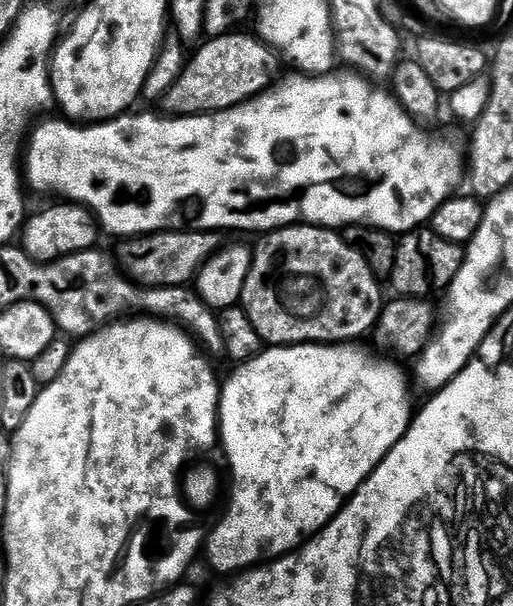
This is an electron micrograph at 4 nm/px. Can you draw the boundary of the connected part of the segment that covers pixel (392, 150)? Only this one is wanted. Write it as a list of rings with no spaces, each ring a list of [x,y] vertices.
[[[333,71],[323,75],[295,75],[296,77],[281,76],[279,80],[268,86],[267,89],[262,90],[257,97],[252,97],[248,101],[243,101],[241,105],[235,105],[229,109],[223,109],[217,113],[204,113],[201,117],[172,117],[171,119],[164,119],[168,121],[159,121],[152,113],[136,113],[137,111],[129,111],[119,117],[112,118],[111,121],[101,121],[99,123],[80,124],[73,123],[68,119],[59,119],[60,121],[48,121],[45,125],[37,124],[34,132],[31,134],[30,140],[26,145],[26,181],[33,185],[42,193],[48,193],[53,189],[56,193],[61,193],[61,198],[67,199],[72,203],[79,203],[87,205],[96,215],[97,222],[102,226],[105,234],[113,233],[116,239],[123,239],[126,237],[138,237],[142,233],[162,233],[165,231],[225,231],[224,229],[253,229],[256,235],[264,235],[273,229],[285,229],[288,225],[319,225],[325,229],[333,231],[339,230],[341,227],[350,225],[367,225],[373,229],[382,229],[393,235],[403,235],[411,233],[414,229],[419,229],[425,223],[431,222],[433,215],[438,211],[438,207],[442,207],[442,203],[446,203],[449,197],[457,192],[456,189],[466,177],[466,157],[460,154],[460,149],[452,141],[447,141],[444,137],[435,137],[432,133],[427,133],[423,129],[423,124],[418,123],[417,118],[411,115],[400,106],[400,102],[396,100],[395,96],[387,88],[375,89],[373,82],[367,76],[361,75],[356,71],[344,71],[348,73],[339,73]]]

